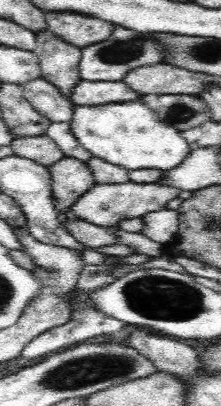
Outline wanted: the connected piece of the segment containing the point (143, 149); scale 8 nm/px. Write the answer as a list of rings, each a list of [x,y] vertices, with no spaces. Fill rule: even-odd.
[[[142,99],[96,106],[76,105],[73,107],[71,129],[93,156],[130,170],[152,168],[165,173],[178,166],[191,149],[181,132],[160,122]]]

